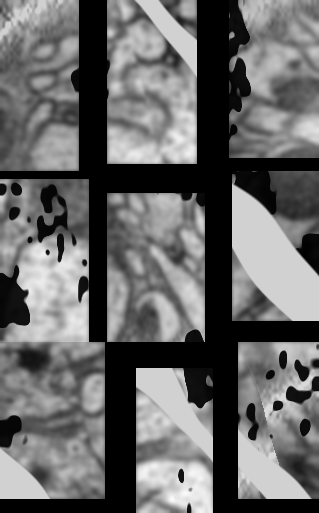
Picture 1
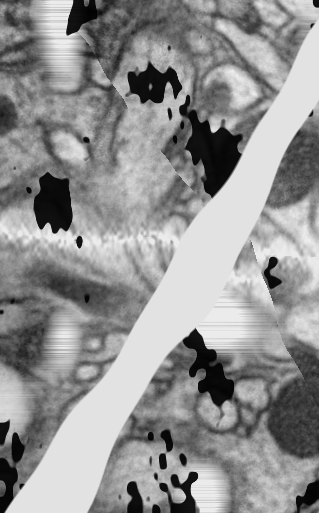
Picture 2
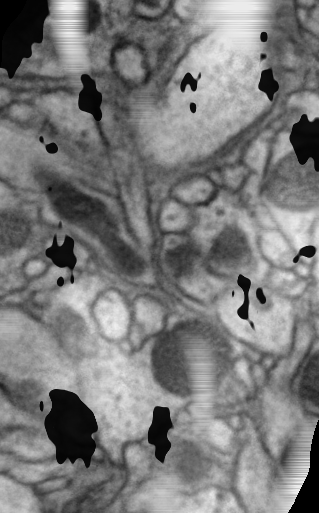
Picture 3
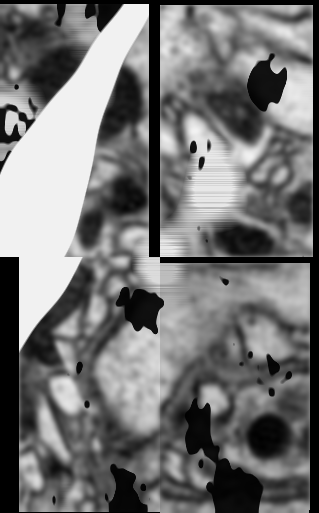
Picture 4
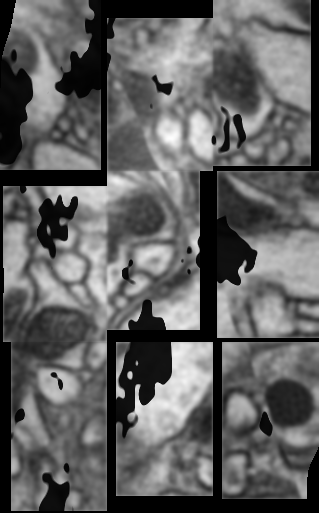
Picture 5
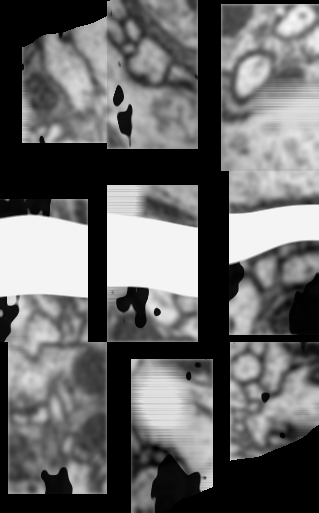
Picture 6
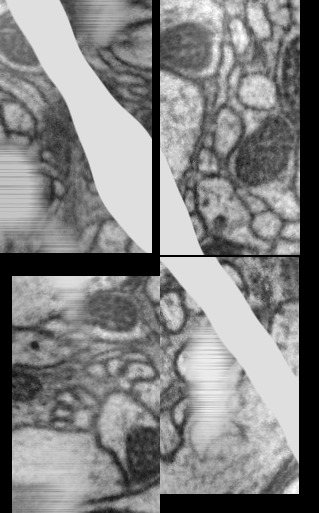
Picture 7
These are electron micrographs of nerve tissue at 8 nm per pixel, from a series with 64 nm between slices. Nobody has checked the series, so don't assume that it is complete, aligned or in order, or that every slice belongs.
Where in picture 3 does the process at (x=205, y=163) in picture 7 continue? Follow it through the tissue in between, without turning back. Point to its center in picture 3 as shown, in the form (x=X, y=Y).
(x=234, y=176)

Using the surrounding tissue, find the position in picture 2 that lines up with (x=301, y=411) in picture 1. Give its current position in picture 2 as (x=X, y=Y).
(x=160, y=268)

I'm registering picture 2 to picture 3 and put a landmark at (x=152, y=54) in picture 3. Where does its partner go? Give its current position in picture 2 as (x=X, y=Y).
(x=86, y=127)

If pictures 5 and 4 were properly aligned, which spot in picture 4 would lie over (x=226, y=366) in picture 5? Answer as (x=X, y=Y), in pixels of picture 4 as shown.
(x=197, y=358)

